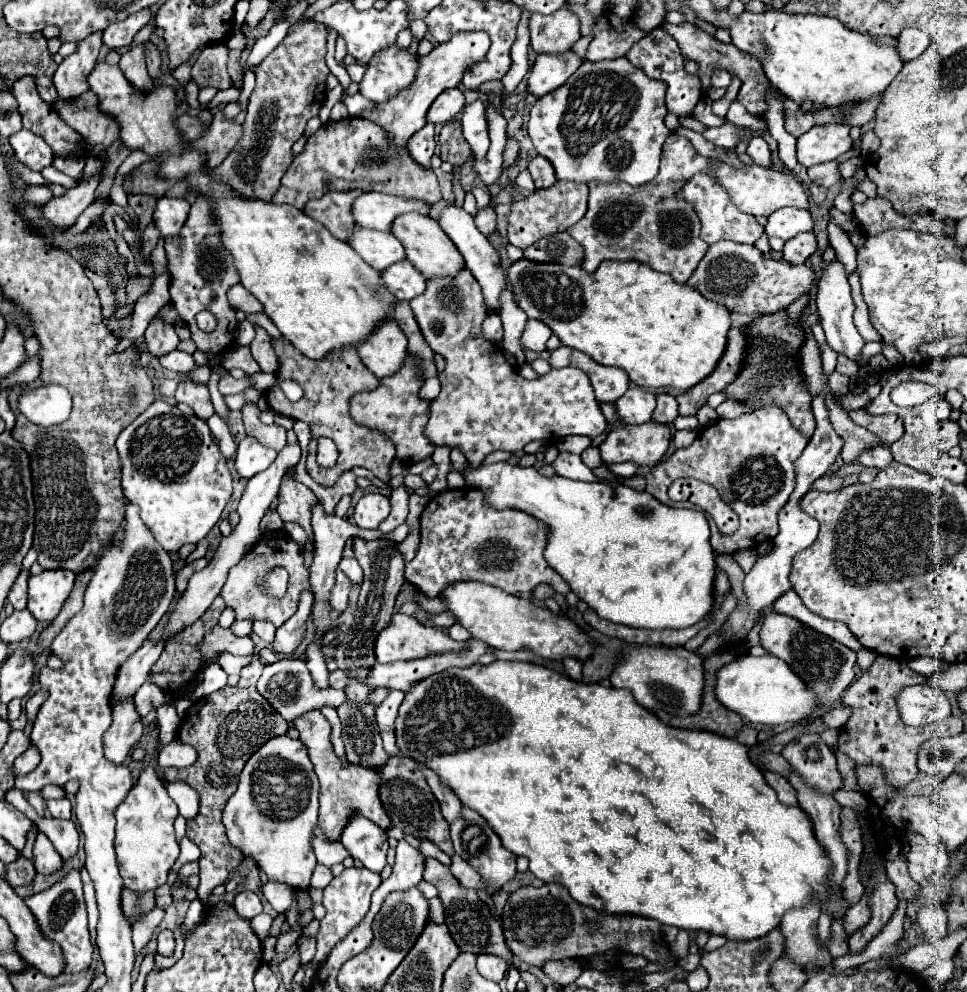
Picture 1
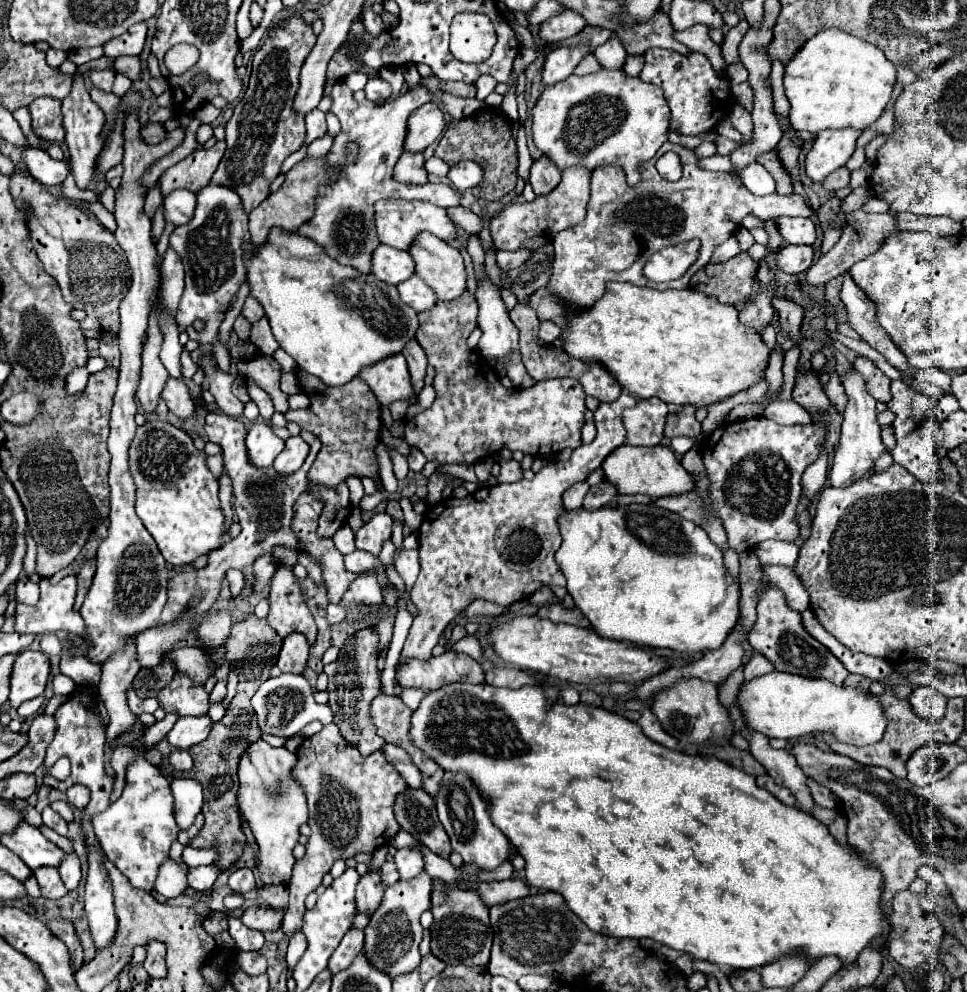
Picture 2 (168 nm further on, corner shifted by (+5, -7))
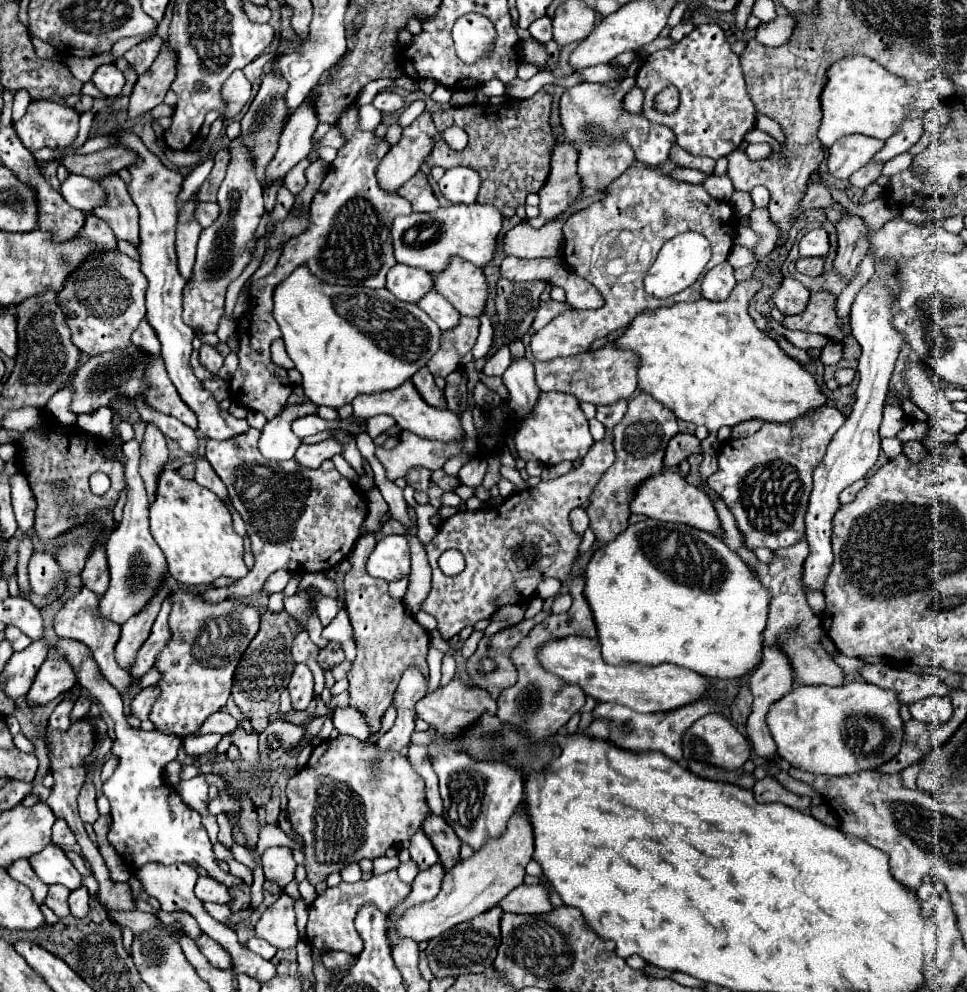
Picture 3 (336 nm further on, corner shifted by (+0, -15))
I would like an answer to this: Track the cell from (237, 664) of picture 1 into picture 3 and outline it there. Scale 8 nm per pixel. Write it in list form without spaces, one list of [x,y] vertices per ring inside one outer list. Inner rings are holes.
[[[217,711],[215,715],[211,715],[211,717],[201,725],[201,729],[199,729],[197,733],[199,733],[199,735],[205,735],[205,733],[225,735],[225,733],[231,733],[237,725],[239,725],[239,723],[237,723],[231,715],[223,713],[223,711]]]

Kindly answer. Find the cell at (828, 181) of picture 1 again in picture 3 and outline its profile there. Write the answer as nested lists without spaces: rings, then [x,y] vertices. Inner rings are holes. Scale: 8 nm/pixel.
[[[871,161],[871,163],[867,163],[865,167],[861,167],[857,173],[853,173],[849,181],[851,181],[855,187],[861,187],[861,189],[865,189],[867,185],[875,183],[875,181],[881,177],[881,169],[883,169],[883,165],[885,165],[885,163]]]

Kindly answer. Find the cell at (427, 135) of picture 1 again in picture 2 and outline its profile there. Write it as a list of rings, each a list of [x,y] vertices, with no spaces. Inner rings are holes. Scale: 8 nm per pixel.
[[[406,151],[394,167],[394,179],[402,183],[426,183],[424,153]]]

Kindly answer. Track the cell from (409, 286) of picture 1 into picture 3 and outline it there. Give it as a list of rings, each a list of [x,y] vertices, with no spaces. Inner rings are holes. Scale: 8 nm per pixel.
[[[437,291],[427,293],[419,303],[417,303],[443,331],[455,329],[459,325],[459,311]]]

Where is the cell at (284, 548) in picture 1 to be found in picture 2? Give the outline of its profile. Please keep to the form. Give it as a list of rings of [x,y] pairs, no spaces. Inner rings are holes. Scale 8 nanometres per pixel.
[[[278,565],[270,593],[270,613],[268,613],[268,625],[280,635],[286,637],[288,633],[304,633],[310,643],[316,639],[316,625],[314,617],[304,601],[302,587],[298,579],[292,573],[290,565]]]

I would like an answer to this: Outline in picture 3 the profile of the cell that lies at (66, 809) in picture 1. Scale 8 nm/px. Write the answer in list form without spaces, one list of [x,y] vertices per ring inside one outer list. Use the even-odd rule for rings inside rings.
[[[57,819],[53,825],[53,843],[59,847],[69,847],[69,845],[77,843],[75,833],[67,827],[67,823],[63,819]]]

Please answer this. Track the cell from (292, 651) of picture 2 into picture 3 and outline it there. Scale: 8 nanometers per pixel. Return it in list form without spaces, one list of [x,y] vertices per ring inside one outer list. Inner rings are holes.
[[[299,663],[295,667],[295,673],[293,673],[287,689],[291,693],[293,711],[305,711],[313,699],[313,675],[307,665]]]

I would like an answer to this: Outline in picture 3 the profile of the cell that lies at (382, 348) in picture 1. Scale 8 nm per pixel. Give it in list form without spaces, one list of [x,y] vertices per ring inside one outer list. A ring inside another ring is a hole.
[[[403,383],[403,387],[397,387],[395,391],[387,391],[383,395],[359,395],[359,399],[355,399],[353,403],[353,415],[361,417],[361,419],[369,419],[381,413],[387,413],[391,417],[395,417],[397,425],[405,431],[411,431],[423,439],[431,439],[431,441],[441,441],[441,443],[457,443],[465,437],[465,431],[461,427],[459,415],[447,411],[435,411],[435,407],[427,407],[427,403],[423,403],[423,399],[419,399],[419,393],[415,391],[413,383]]]

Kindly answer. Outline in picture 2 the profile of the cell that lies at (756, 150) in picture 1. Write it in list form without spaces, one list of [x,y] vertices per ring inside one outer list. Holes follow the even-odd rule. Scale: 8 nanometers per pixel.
[[[756,161],[748,163],[740,171],[740,179],[756,195],[770,195],[776,191],[776,179],[770,175],[770,171],[764,169],[764,165],[760,165]]]

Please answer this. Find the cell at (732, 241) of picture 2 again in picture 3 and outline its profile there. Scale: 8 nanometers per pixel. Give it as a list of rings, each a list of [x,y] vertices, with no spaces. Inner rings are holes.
[[[727,261],[719,263],[705,275],[701,283],[701,297],[707,301],[725,301],[731,295],[735,283],[733,267]]]

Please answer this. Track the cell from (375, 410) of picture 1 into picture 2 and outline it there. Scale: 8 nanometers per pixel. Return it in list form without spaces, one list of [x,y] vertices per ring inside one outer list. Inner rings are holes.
[[[410,447],[410,455],[408,455],[408,465],[410,465],[410,471],[422,471],[422,467],[426,465],[426,457],[418,451],[418,449],[414,449],[414,447]]]

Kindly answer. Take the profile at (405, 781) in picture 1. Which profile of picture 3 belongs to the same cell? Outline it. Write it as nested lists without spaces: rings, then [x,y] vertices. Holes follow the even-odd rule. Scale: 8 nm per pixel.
[[[429,815],[423,821],[423,829],[427,831],[427,837],[431,839],[431,843],[435,845],[435,849],[439,853],[441,865],[449,871],[459,861],[459,845],[461,845],[459,837],[447,825],[445,819],[435,817],[435,815]]]

